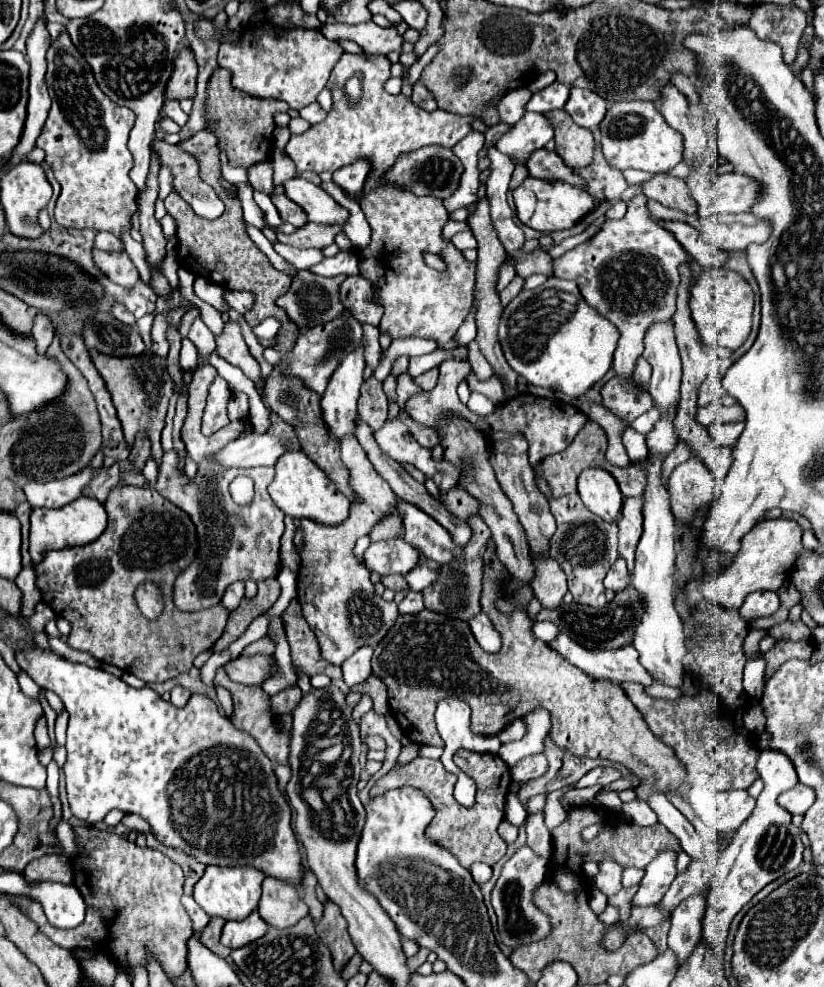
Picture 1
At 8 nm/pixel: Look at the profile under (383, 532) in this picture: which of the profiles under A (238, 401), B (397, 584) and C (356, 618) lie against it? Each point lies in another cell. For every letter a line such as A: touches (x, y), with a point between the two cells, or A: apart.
A: apart
B: apart
C: touches (381, 521)

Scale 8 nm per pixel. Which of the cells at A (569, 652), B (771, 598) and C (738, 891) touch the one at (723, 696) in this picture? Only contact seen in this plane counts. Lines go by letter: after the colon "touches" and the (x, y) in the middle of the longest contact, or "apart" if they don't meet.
A: touches (634, 681)
B: touches (742, 617)
C: touches (755, 764)

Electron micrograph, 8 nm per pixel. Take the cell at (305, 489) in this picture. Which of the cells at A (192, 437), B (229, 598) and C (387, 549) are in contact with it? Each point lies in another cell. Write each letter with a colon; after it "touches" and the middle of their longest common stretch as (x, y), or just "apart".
A: touches (271, 496)
B: apart
C: apart

